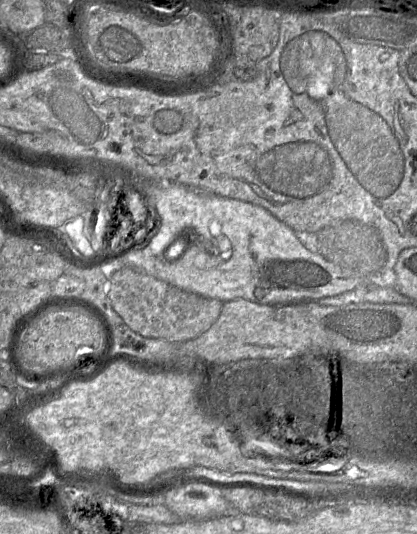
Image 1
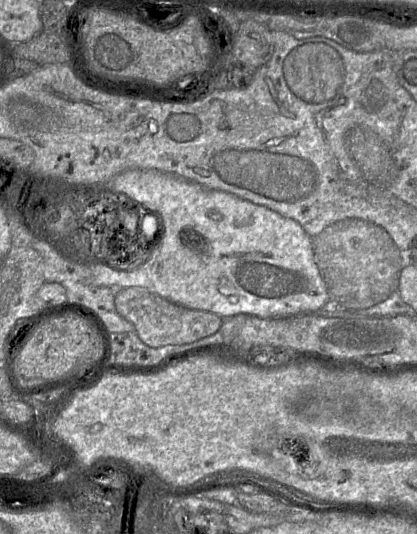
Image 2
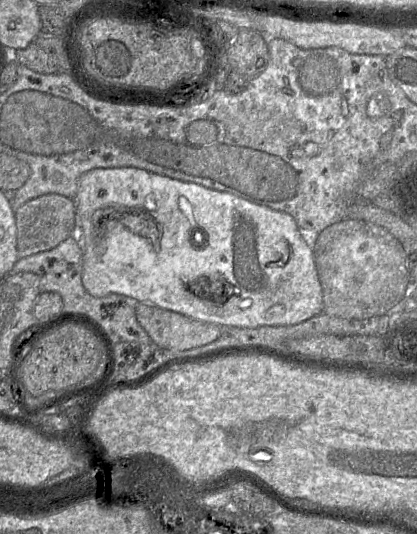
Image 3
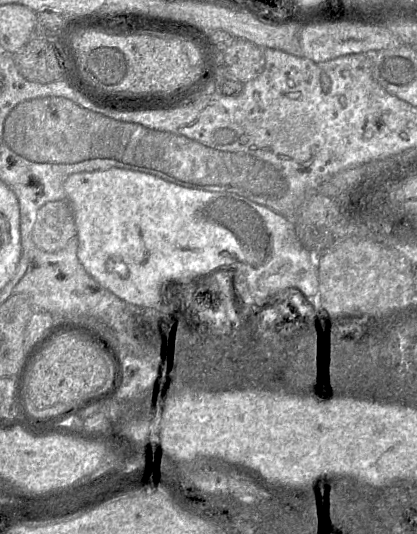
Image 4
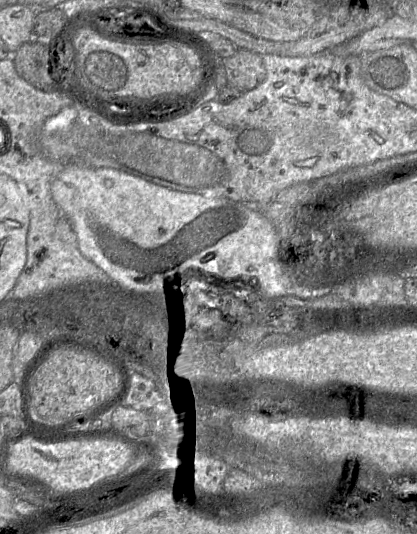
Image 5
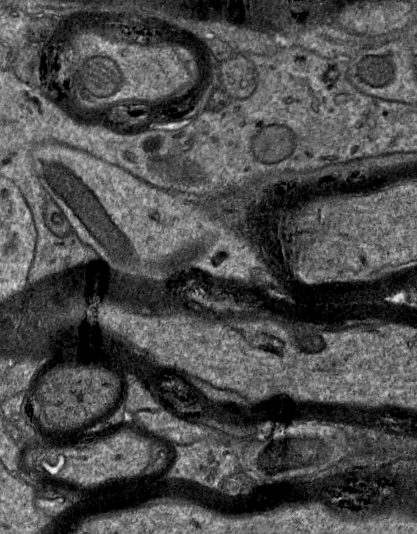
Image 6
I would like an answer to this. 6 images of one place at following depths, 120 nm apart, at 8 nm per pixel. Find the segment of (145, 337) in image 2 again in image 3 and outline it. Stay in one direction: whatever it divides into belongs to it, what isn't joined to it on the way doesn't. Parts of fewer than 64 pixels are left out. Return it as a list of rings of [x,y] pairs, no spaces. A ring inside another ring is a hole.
[[[139,303],[135,313],[153,343],[161,348],[190,350],[212,343],[222,333],[221,325],[204,323],[151,304]]]

